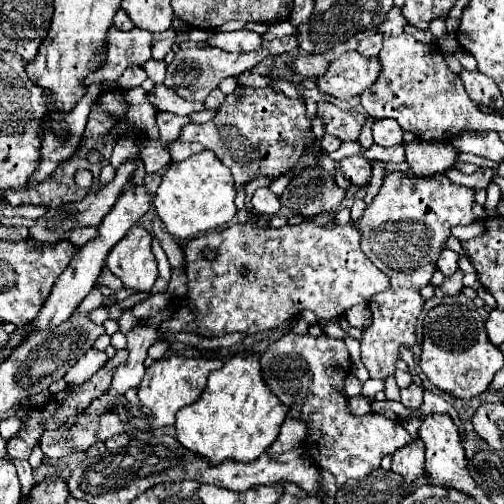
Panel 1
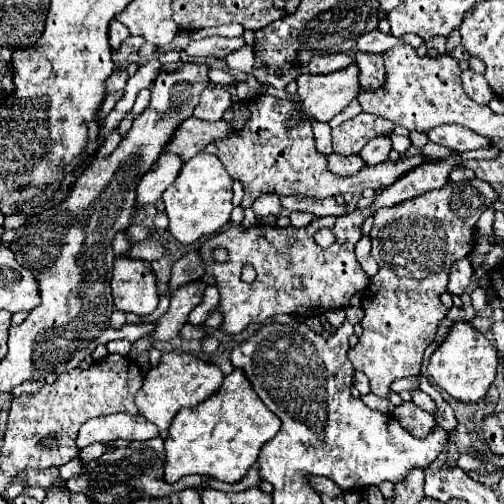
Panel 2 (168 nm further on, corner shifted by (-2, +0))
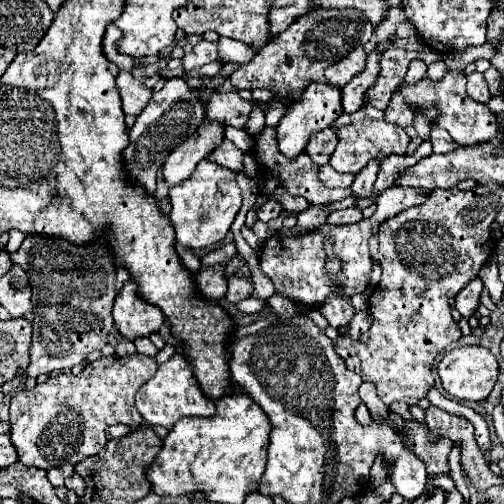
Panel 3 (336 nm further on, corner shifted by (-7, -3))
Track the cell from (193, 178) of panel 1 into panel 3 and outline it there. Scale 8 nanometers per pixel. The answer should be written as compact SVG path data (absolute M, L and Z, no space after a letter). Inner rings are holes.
M200 160L196 170L188 180L184 180L184 184L172 186L170 202L172 202L170 222L176 228L176 242L192 250L222 242L238 210L242 208L242 196L236 184L236 176L212 160Z

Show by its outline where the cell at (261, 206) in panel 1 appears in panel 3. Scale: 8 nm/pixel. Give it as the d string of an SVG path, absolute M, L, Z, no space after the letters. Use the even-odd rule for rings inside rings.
M266 200L258 210L256 210L256 216L262 220L262 222L268 222L276 216L280 216L282 212L282 206L276 202L276 200Z

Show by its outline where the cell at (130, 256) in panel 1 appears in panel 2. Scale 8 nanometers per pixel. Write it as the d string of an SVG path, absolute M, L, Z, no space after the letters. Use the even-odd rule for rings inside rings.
M127 255L115 257L111 289L115 307L121 311L149 315L159 305L157 277L143 259L131 259Z

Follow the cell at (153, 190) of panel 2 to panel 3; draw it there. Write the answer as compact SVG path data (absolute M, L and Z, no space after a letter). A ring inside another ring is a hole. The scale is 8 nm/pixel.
M204 118L200 128L196 128L196 134L188 136L188 140L184 140L184 144L180 144L168 156L164 164L164 178L168 186L174 186L186 180L194 172L196 164L202 158L210 156L210 152L214 152L216 146L220 146L220 142L224 140L224 130L226 130L226 124L208 122Z

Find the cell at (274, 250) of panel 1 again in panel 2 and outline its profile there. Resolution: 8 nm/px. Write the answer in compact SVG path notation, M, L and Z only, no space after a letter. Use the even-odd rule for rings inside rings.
M493 145L489 149L453 153L443 159L425 161L419 169L411 169L411 173L399 177L393 185L381 191L377 201L363 211L353 211L343 217L321 217L311 221L307 227L269 227L269 225L253 225L249 229L235 225L223 233L217 233L201 243L199 255L205 263L207 275L217 281L219 289L219 307L217 311L223 315L223 323L219 327L221 333L239 335L249 325L261 325L265 321L275 319L275 315L301 315L315 317L325 313L327 309L345 309L355 293L363 293L369 287L369 277L355 259L355 243L361 237L361 225L365 217L373 215L379 207L391 207L399 201L407 201L411 197L423 195L425 191L439 189L447 183L449 173L459 165L459 161L467 159L495 159L499 149ZM327 227L335 235L335 243L327 249L321 249L315 243L315 233ZM215 247L225 247L229 251L227 263L215 263L211 251ZM245 263L253 263L257 271L257 279L253 283L241 281L241 267Z

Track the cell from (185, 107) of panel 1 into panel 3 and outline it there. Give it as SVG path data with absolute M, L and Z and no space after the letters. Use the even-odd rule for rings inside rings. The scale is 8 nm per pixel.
M234 90L232 92L214 92L208 102L206 116L208 116L208 120L220 120L220 122L226 122L228 126L244 130L254 104L260 106L260 110L268 110L268 102L242 100L238 96L238 92L234 92Z

